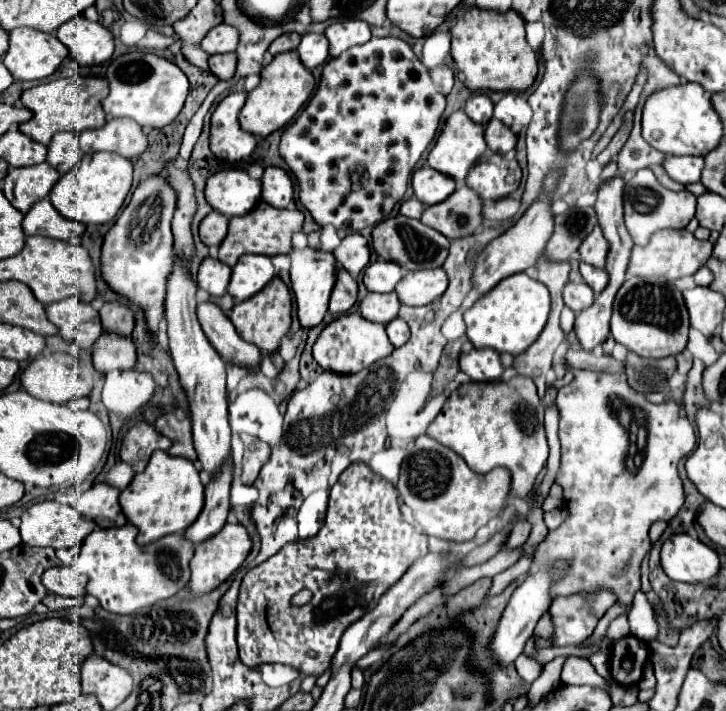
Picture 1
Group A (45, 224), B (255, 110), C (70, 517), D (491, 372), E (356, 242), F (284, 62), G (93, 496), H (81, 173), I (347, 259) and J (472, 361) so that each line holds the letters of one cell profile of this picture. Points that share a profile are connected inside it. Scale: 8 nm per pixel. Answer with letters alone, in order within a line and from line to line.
A
B F
C
D J
E I
G
H

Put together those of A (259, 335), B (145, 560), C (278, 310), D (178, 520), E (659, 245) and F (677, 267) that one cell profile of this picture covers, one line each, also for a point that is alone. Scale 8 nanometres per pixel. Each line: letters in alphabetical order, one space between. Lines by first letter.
A C
B
D
E F

